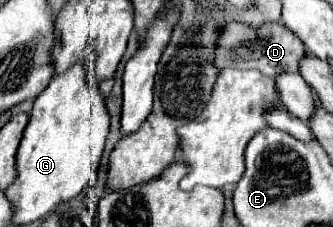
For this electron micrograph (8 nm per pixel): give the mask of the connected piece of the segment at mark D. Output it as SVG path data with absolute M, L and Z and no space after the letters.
M229 21L221 31L217 57L213 63L219 69L223 69L223 67L259 69L261 73L265 73L269 77L277 77L279 73L299 71L299 57L303 57L303 53L305 53L303 43L281 23L275 23L273 27L263 25L263 29L251 29L251 25Z

